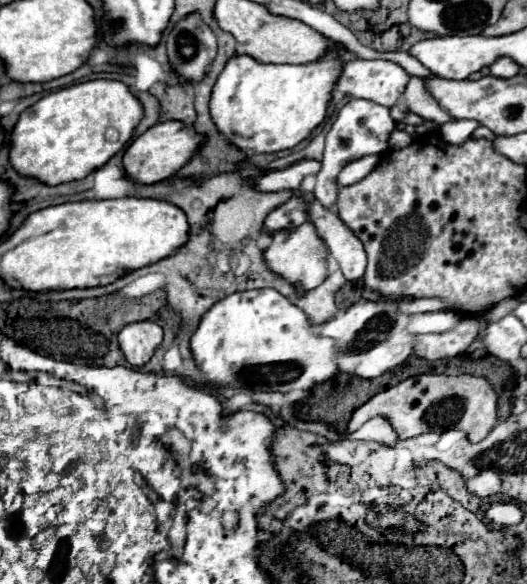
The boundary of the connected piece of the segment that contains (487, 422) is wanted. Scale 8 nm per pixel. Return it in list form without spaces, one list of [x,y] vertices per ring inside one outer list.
[[[416,375],[410,377],[396,387],[390,387],[378,395],[374,395],[368,403],[358,407],[348,423],[346,433],[360,429],[372,417],[384,417],[400,441],[416,437],[420,433],[430,431],[448,431],[458,429],[468,435],[470,443],[482,441],[496,425],[496,393],[488,385],[486,379],[474,375]]]

